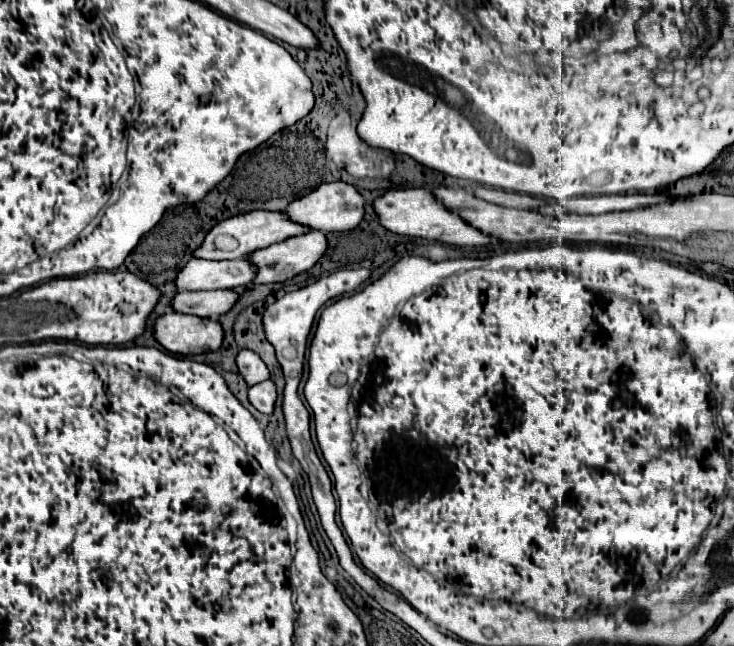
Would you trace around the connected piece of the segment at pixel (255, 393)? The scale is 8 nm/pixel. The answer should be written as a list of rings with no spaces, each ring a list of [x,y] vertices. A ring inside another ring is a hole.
[[[263,380],[249,388],[249,400],[259,412],[271,414],[277,400],[277,386],[273,386],[273,380]]]

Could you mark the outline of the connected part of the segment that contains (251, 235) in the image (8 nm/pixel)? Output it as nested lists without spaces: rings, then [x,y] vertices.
[[[247,212],[247,214],[227,218],[221,224],[213,226],[211,232],[205,236],[205,244],[197,252],[193,252],[193,256],[205,258],[205,260],[245,258],[245,256],[253,254],[255,250],[267,248],[271,244],[283,242],[287,238],[293,238],[293,236],[299,236],[305,232],[309,232],[309,228],[305,228],[305,224],[289,222],[289,216],[285,216],[285,212]]]

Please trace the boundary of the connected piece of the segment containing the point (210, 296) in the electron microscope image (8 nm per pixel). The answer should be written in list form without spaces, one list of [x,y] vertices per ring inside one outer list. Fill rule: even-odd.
[[[201,290],[201,292],[177,292],[173,298],[173,310],[183,314],[195,314],[203,318],[219,318],[227,314],[241,296],[235,290]]]

